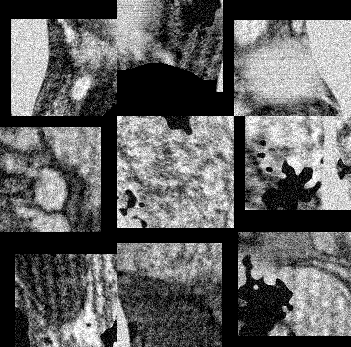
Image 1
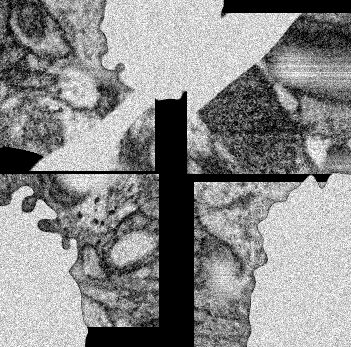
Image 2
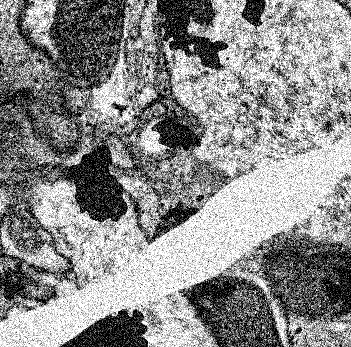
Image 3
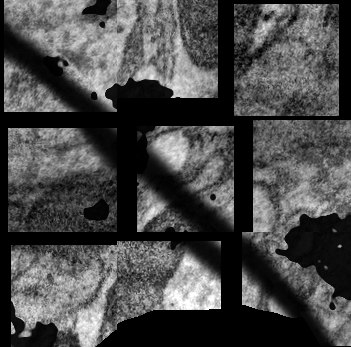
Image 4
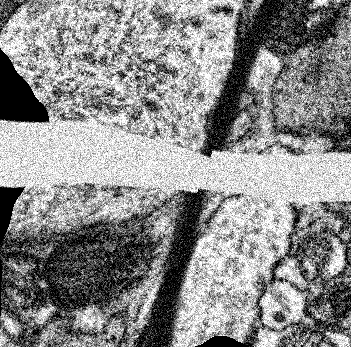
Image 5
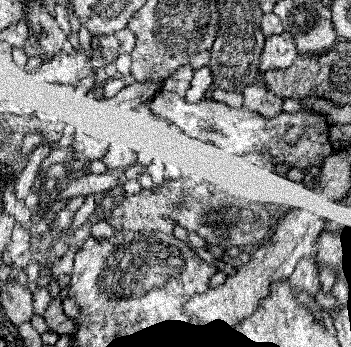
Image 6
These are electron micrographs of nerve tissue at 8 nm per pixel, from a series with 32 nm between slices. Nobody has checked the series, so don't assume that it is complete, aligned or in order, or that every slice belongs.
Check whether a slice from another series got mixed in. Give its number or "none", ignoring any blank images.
6

